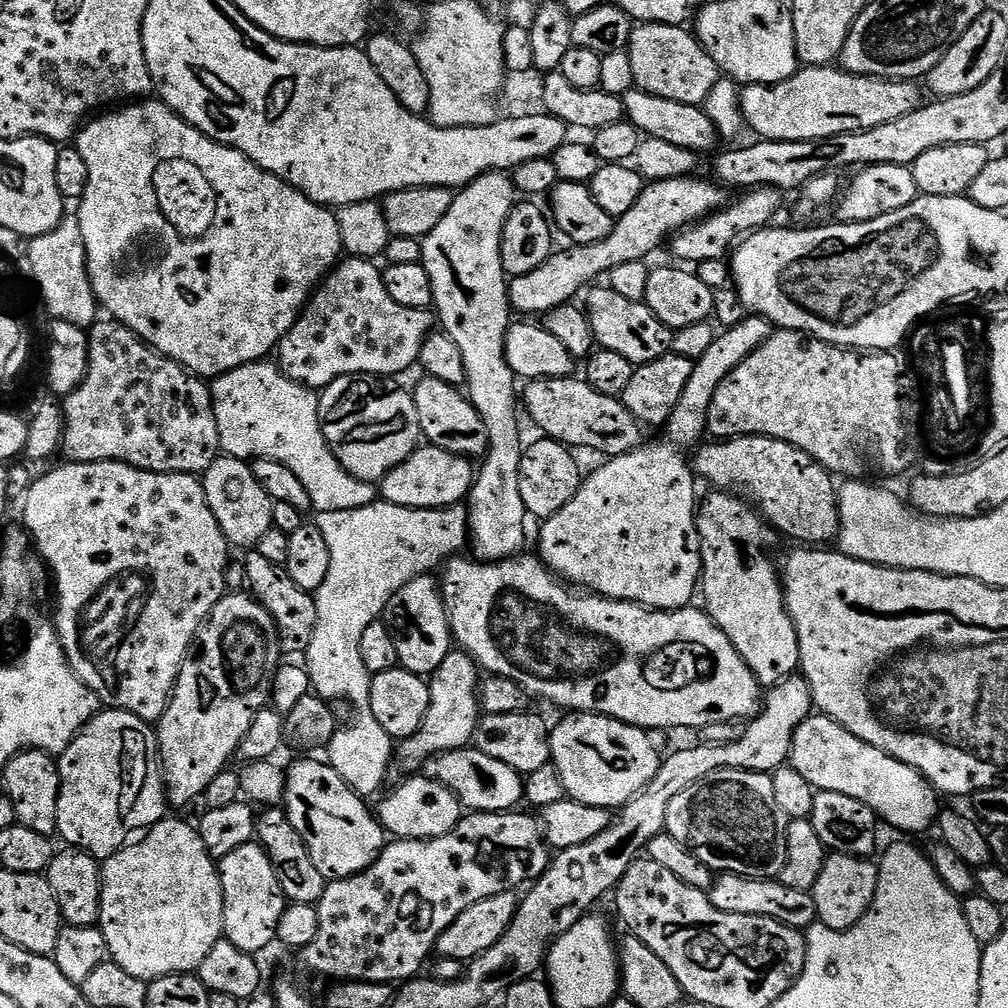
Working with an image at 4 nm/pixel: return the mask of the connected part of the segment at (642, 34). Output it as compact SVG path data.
M637 23L633 27L626 51L630 58L630 70L634 70L636 88L658 98L670 98L670 102L703 105L710 90L714 90L722 78L714 58L710 58L700 41L684 26Z

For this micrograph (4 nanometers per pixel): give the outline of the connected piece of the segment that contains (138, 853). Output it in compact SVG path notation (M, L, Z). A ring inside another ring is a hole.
M165 818L160 821L157 827L151 829L150 834L145 835L144 838L144 844L129 843L126 850L116 852L111 858L103 861L102 864L100 923L98 926L106 938L109 957L115 964L122 966L122 970L134 974L134 978L149 982L160 980L164 976L195 973L202 966L202 958L206 958L206 954L210 954L210 950L214 950L214 946L224 935L224 899L222 898L222 886L220 885L217 861L209 856L199 831L193 825L191 828L184 820Z

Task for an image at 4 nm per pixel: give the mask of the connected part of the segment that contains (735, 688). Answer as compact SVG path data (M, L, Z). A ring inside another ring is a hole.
M517 554L511 560L481 562L475 558L453 558L443 565L442 591L444 605L448 607L448 620L452 624L452 634L455 643L467 652L485 673L510 678L524 688L529 697L537 696L540 700L549 700L560 708L568 708L573 713L595 712L598 716L608 716L612 720L621 720L623 724L633 724L636 728L653 730L652 728L693 728L699 730L731 720L747 721L756 715L762 707L762 685L756 681L756 676L748 669L746 662L734 650L730 638L722 634L722 630L708 617L707 611L696 606L679 608L673 612L658 612L644 608L641 604L632 604L628 600L607 600L588 590L569 586L557 573L544 565L543 560L535 555Z

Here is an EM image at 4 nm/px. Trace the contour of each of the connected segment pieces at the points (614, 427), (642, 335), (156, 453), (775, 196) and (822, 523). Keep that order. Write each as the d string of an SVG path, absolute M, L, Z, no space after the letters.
M583 378L533 380L525 383L522 388L522 404L527 419L529 416L544 431L541 433L547 439L557 440L573 450L593 448L601 452L601 457L611 458L623 452L632 452L642 443L642 426L632 417L630 410L626 410L623 399L598 394L598 390L590 387Z
M607 286L593 287L587 296L588 321L592 327L595 343L600 348L614 350L614 354L622 354L622 358L630 358L630 362L637 366L654 362L672 351L673 329L666 327L650 311L647 304L630 302L622 298L622 294Z
M97 319L87 329L87 334L88 373L78 390L62 400L66 421L63 459L73 464L113 460L141 468L144 472L177 472L187 476L203 474L221 455L211 387L178 362L155 352L117 320Z
M753 188L745 191L741 196L744 196L741 200L733 199L719 212L713 212L712 215L704 217L696 224L689 224L672 237L670 249L672 248L673 254L680 259L677 261L699 266L707 260L724 260L745 236L769 227L775 221L772 219L775 218L776 211L780 208L780 199L782 199L781 193L777 189Z
M737 436L712 443L716 444L705 443L695 453L696 460L694 456L694 471L701 481L709 480L713 489L731 490L739 494L755 507L781 537L789 536L792 540L800 540L796 542L804 546L824 546L827 545L824 544L827 540L835 541L836 533L840 530L836 501L838 488L835 483L832 485L833 473L828 472L814 458L810 458L810 454L790 446L790 442L782 442L769 436Z

